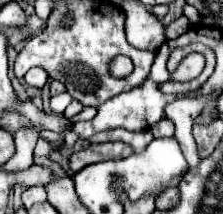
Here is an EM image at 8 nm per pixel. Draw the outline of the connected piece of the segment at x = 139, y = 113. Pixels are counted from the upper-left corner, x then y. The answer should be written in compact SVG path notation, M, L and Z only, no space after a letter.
M148 78L140 88L134 88L130 92L124 92L124 94L118 94L116 98L112 98L110 102L104 102L102 106L98 106L98 114L88 120L88 122L76 122L72 124L72 130L82 138L82 140L88 140L90 136L94 136L96 132L102 132L102 130L112 130L112 128L126 128L126 130L146 130L146 126L152 126L156 122L160 122L166 114L164 114L164 108L174 102L176 98L180 98L178 94L162 94L158 90L158 80L154 78Z

